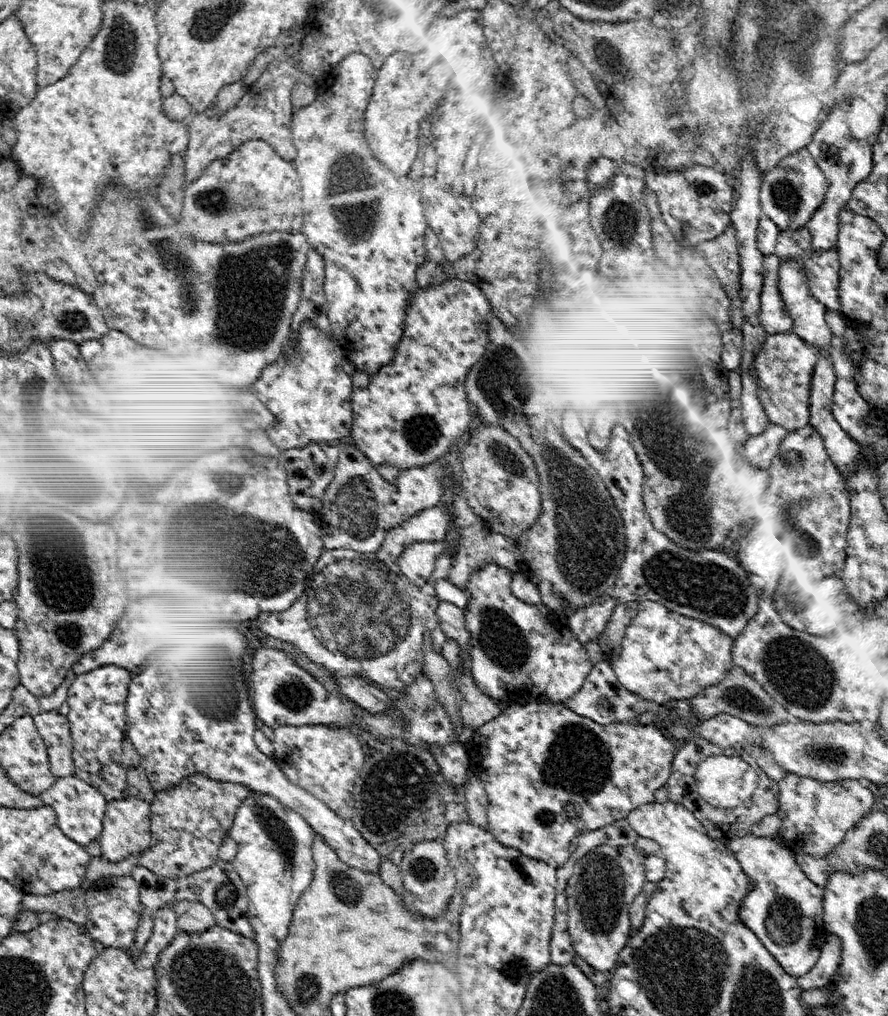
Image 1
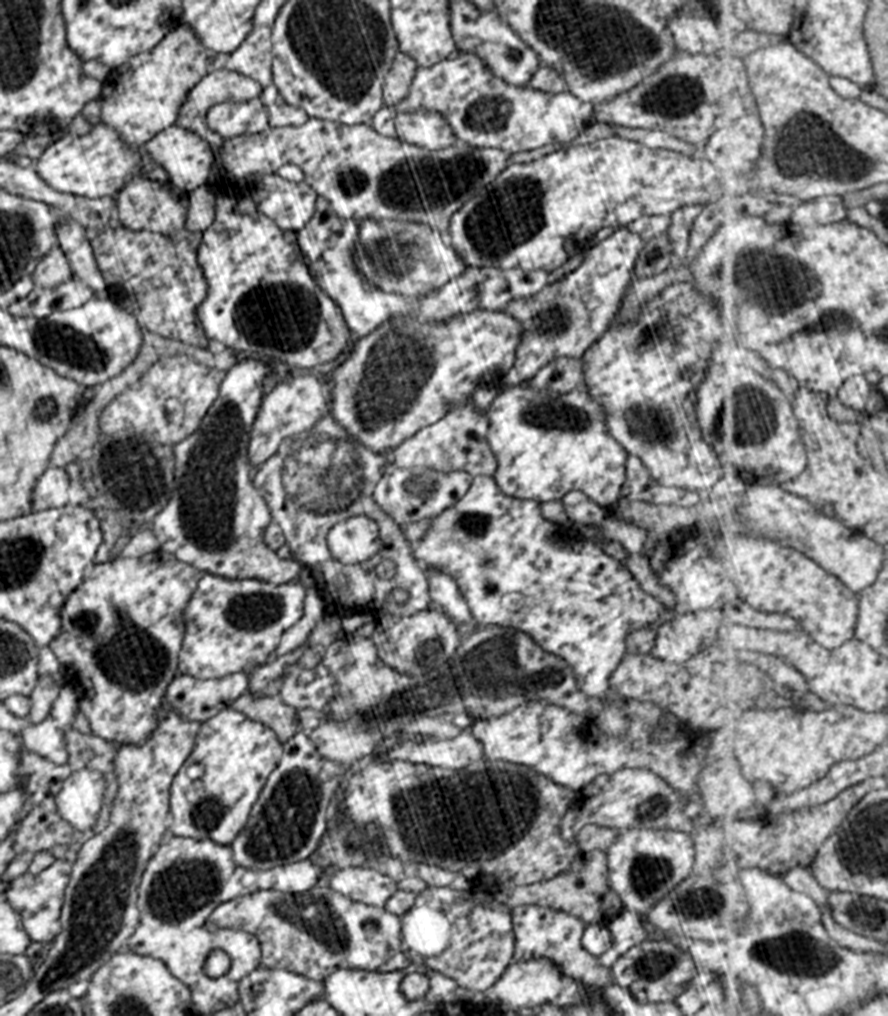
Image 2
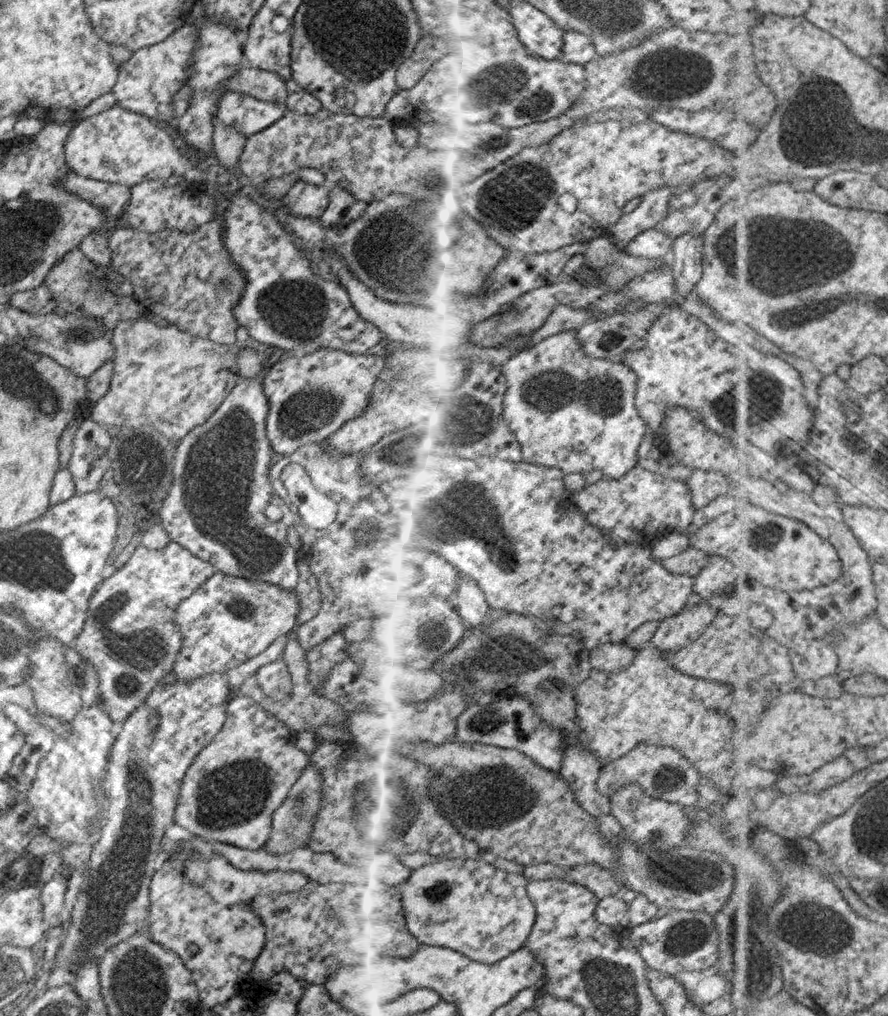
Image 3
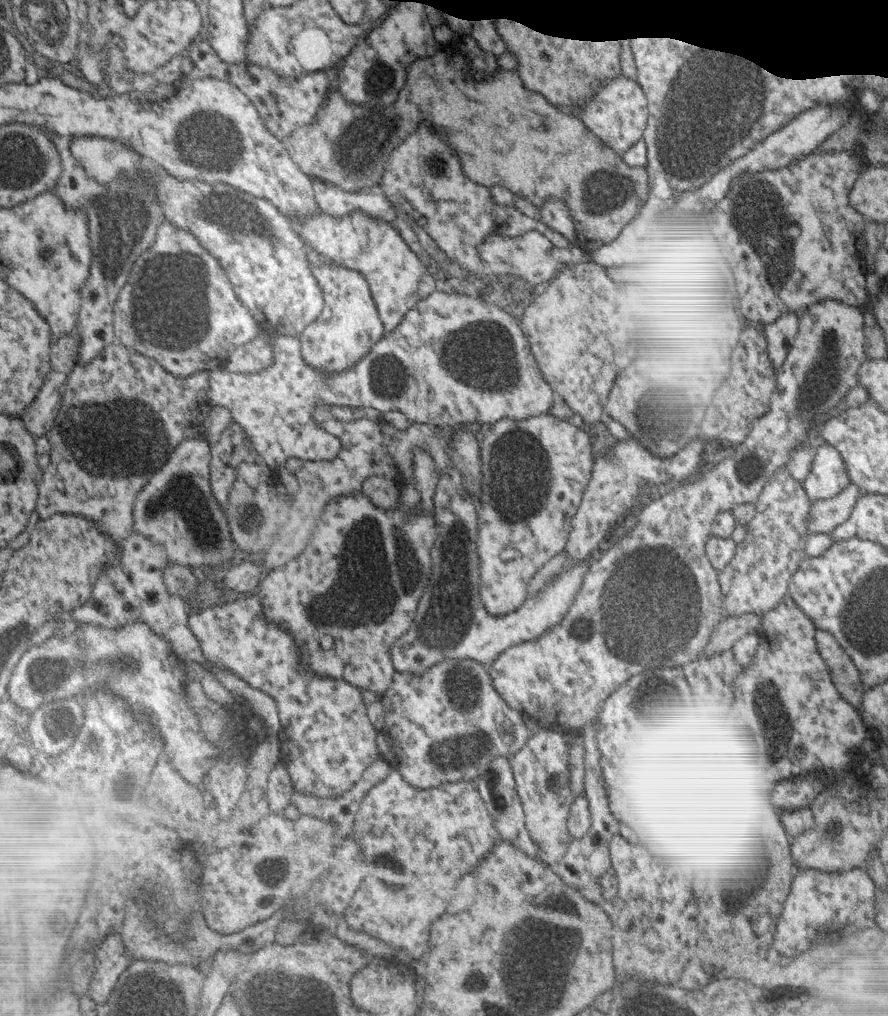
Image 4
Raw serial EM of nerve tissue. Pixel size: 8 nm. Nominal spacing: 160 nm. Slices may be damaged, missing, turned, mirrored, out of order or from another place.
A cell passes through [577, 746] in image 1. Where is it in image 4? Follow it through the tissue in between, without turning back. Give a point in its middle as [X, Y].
[373, 247]

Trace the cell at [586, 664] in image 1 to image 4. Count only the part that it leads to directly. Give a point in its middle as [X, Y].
[348, 325]

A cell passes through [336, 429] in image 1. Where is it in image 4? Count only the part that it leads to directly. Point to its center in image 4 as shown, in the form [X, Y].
[446, 724]

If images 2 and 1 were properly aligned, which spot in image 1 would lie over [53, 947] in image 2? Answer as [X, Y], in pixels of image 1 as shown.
[876, 788]

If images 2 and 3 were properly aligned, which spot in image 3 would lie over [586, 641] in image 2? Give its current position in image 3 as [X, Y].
[599, 617]

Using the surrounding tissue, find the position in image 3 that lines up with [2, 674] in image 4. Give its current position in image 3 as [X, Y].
[642, 842]

